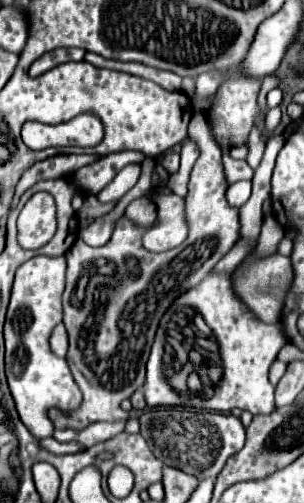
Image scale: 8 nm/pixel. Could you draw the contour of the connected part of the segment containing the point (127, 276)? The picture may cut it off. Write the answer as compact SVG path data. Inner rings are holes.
M195 112L189 122L189 138L199 148L199 158L191 170L189 178L189 192L185 196L185 220L189 226L189 234L185 242L169 252L147 252L143 248L143 234L151 226L137 226L127 216L121 216L115 220L113 234L109 242L101 248L91 246L73 246L67 256L67 278L65 278L65 290L63 290L63 322L69 332L69 352L67 352L67 364L75 376L75 382L79 384L83 392L83 404L73 414L63 414L59 409L51 409L48 416L53 420L55 428L71 428L71 430L83 430L85 426L99 422L99 420L127 420L127 412L119 408L121 400L129 398L137 388L145 382L145 364L155 340L155 332L159 328L159 322L167 308L173 304L175 298L179 298L183 292L191 290L201 282L211 268L233 248L233 244L239 240L239 210L229 208L225 200L225 174L221 164L221 150L215 148L213 134L209 132L209 124L205 120L203 112Z

